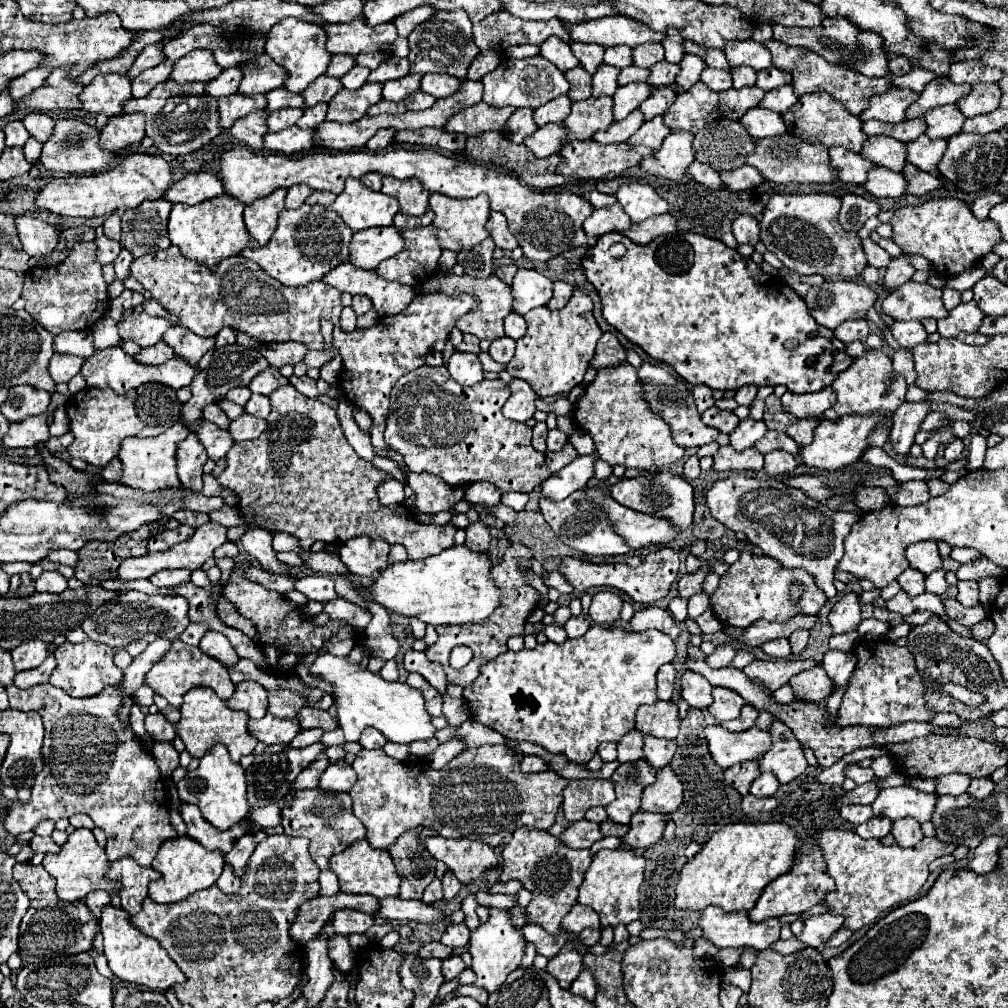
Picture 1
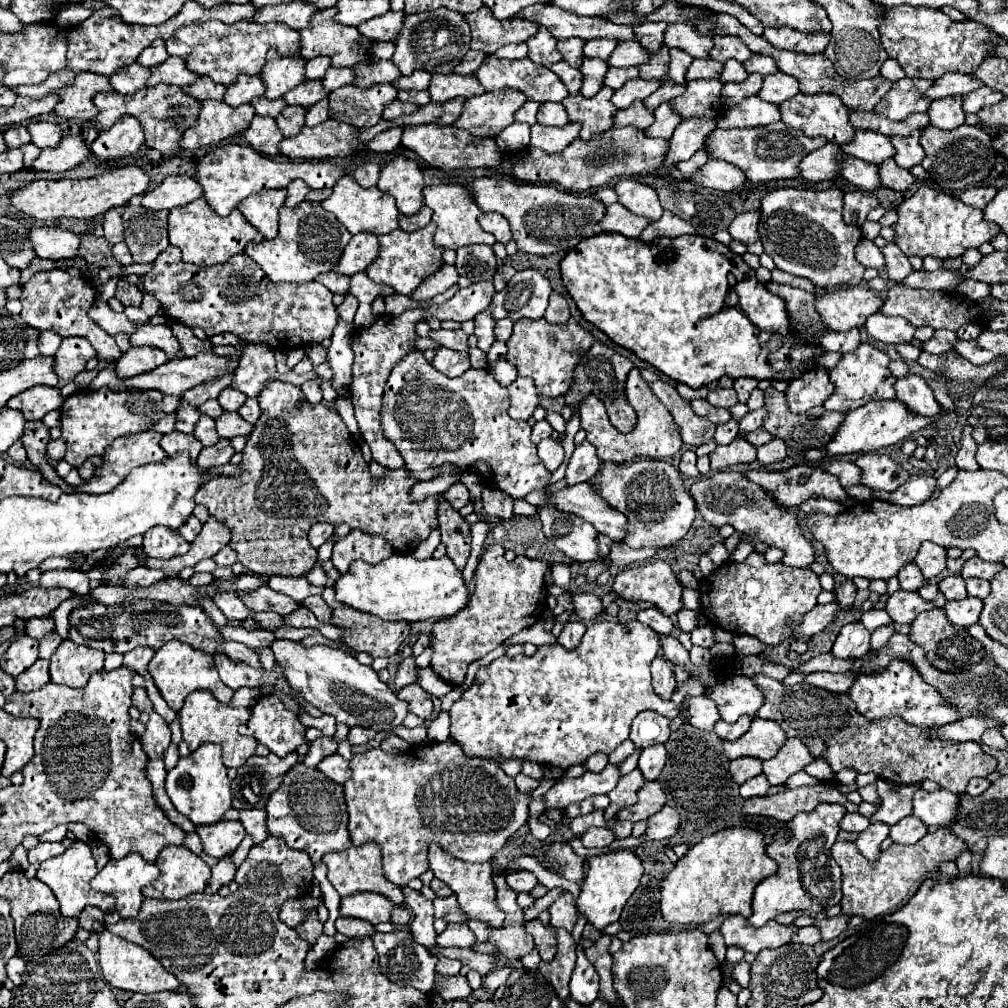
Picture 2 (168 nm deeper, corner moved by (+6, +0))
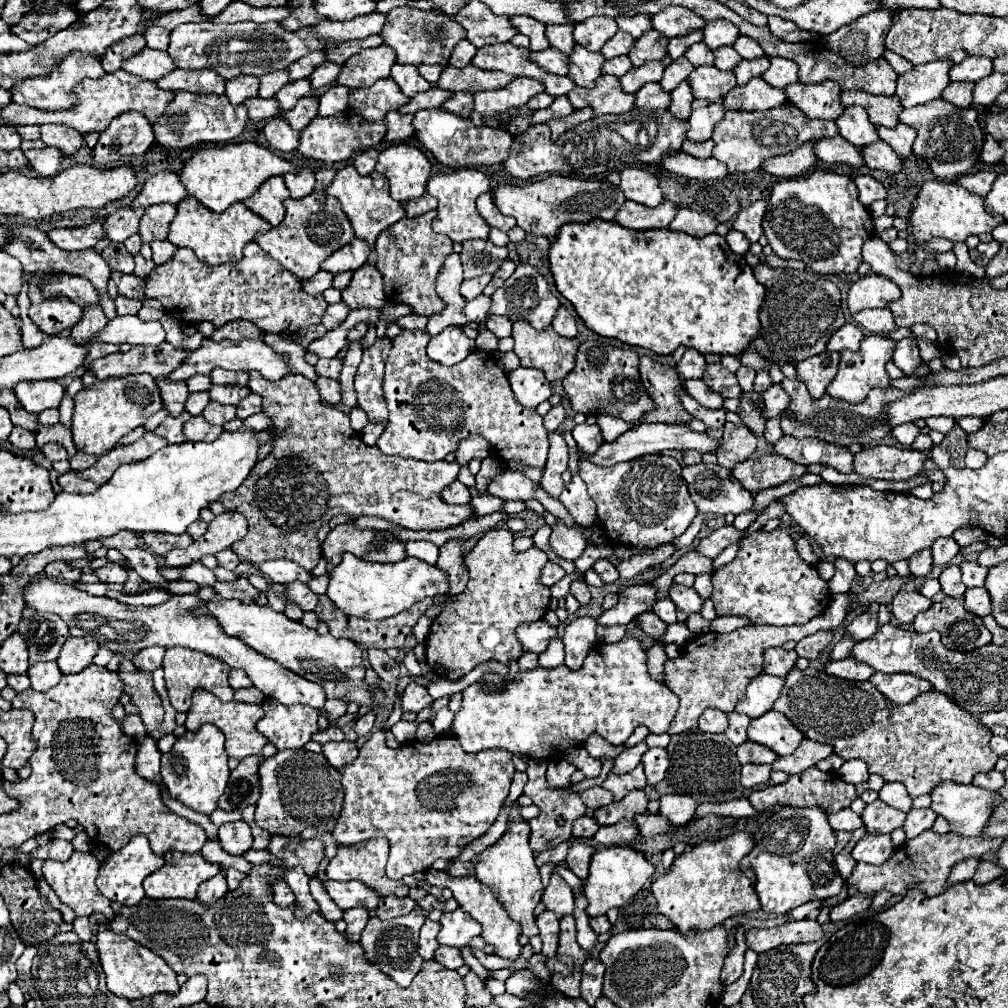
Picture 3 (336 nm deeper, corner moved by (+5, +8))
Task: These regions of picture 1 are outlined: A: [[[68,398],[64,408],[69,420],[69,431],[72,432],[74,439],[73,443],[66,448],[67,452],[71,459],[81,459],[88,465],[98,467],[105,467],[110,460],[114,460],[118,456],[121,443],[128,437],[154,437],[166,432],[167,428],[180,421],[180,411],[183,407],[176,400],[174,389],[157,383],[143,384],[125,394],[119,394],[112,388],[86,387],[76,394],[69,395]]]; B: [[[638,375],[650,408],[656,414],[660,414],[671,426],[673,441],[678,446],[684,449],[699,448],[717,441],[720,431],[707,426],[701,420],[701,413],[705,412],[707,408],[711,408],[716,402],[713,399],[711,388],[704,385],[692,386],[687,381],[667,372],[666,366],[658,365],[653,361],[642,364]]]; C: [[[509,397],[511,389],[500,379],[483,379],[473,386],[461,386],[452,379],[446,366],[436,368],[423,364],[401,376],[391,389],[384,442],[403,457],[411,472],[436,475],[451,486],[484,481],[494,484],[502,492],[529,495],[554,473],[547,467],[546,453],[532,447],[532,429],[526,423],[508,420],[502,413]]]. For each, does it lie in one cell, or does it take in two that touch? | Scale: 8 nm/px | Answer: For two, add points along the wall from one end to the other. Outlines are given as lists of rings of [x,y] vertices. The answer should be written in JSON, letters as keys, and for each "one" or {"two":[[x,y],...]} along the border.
{"A":"one","B":{"two":[[692,386],[690,394],[696,409],[700,413]]},"C":"one"}

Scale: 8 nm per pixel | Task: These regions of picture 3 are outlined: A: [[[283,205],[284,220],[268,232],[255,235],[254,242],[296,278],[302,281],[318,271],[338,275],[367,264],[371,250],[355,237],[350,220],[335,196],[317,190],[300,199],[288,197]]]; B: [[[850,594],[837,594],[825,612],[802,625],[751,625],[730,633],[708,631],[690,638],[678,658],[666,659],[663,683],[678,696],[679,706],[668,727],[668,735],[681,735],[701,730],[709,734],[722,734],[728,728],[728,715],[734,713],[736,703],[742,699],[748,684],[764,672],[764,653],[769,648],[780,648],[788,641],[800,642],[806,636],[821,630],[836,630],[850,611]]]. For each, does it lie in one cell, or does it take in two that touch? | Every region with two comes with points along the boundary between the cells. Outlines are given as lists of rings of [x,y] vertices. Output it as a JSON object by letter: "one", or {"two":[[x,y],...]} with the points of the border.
{"A":{"two":[[354,236],[348,243],[331,253],[320,264],[321,270]]},"B":{"two":[[727,715],[721,710],[708,707],[698,718],[699,728]]}}

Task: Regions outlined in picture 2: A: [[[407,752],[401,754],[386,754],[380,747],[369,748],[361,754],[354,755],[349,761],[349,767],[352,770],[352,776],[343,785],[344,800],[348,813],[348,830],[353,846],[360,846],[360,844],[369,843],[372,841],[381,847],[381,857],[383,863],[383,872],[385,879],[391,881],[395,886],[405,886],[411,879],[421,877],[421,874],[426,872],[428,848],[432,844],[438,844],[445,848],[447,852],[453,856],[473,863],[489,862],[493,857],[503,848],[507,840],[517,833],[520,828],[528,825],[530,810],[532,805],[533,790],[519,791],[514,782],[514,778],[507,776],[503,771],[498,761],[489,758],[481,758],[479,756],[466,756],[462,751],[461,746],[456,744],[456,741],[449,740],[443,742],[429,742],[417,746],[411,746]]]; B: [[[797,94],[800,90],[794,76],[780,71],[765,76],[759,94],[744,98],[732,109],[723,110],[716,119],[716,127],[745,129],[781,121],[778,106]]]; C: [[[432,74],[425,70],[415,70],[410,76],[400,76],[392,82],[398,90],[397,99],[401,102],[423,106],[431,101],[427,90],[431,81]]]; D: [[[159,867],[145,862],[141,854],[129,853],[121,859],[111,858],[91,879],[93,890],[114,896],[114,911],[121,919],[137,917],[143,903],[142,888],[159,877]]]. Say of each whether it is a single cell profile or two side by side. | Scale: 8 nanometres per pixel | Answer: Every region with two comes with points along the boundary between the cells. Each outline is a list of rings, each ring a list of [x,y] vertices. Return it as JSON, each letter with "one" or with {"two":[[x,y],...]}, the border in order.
{"A":"one","B":{"two":[[756,96],[758,95],[777,107]]},"C":{"two":[[426,90],[412,90],[398,91]]},"D":"one"}

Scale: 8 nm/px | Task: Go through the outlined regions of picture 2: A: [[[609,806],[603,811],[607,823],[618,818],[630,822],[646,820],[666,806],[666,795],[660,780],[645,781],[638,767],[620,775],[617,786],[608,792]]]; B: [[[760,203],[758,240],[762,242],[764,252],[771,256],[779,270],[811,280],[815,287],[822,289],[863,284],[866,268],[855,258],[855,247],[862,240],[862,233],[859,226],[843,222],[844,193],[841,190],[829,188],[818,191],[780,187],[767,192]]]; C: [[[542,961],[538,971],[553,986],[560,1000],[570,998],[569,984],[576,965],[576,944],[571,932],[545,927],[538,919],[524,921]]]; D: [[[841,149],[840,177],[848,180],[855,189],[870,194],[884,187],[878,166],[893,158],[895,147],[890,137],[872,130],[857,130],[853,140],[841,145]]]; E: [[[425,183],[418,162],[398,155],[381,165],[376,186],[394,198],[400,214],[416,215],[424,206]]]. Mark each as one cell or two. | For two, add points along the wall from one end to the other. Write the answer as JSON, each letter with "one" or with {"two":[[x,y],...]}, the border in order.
{"A":{"two":[[645,781],[636,791],[637,798],[630,805],[624,807],[615,817]]},"B":"one","C":{"two":[[556,930],[554,935],[555,953],[550,960],[542,961]]},"D":{"two":[[843,154],[873,163],[877,167]]},"E":"one"}

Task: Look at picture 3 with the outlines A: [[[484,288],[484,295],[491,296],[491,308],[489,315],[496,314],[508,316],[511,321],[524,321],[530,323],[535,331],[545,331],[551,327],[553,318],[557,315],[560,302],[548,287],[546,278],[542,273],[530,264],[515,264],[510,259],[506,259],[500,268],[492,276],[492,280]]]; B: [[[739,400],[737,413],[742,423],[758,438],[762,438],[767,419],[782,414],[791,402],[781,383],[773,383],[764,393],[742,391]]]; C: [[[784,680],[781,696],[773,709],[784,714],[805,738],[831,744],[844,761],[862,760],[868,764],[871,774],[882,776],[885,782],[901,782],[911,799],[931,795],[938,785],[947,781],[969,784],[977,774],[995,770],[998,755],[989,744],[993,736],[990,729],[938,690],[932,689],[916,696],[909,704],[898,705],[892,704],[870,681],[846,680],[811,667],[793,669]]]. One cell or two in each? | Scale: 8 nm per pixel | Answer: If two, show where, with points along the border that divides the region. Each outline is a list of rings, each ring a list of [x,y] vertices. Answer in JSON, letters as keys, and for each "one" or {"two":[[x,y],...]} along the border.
{"A":{"two":[[517,265],[504,281],[491,297]]},"B":{"two":[[763,393],[764,405],[762,407],[762,414],[766,419]]},"C":"one"}

